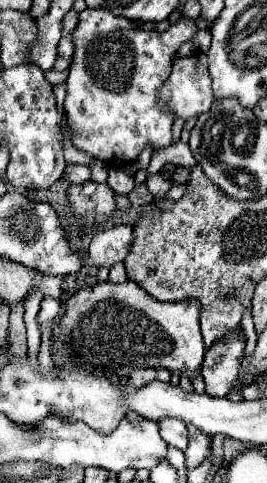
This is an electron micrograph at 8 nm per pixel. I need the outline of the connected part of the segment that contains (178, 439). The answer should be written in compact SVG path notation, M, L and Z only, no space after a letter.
M162 419L160 421L160 435L172 447L186 451L188 447L188 429L182 419Z

